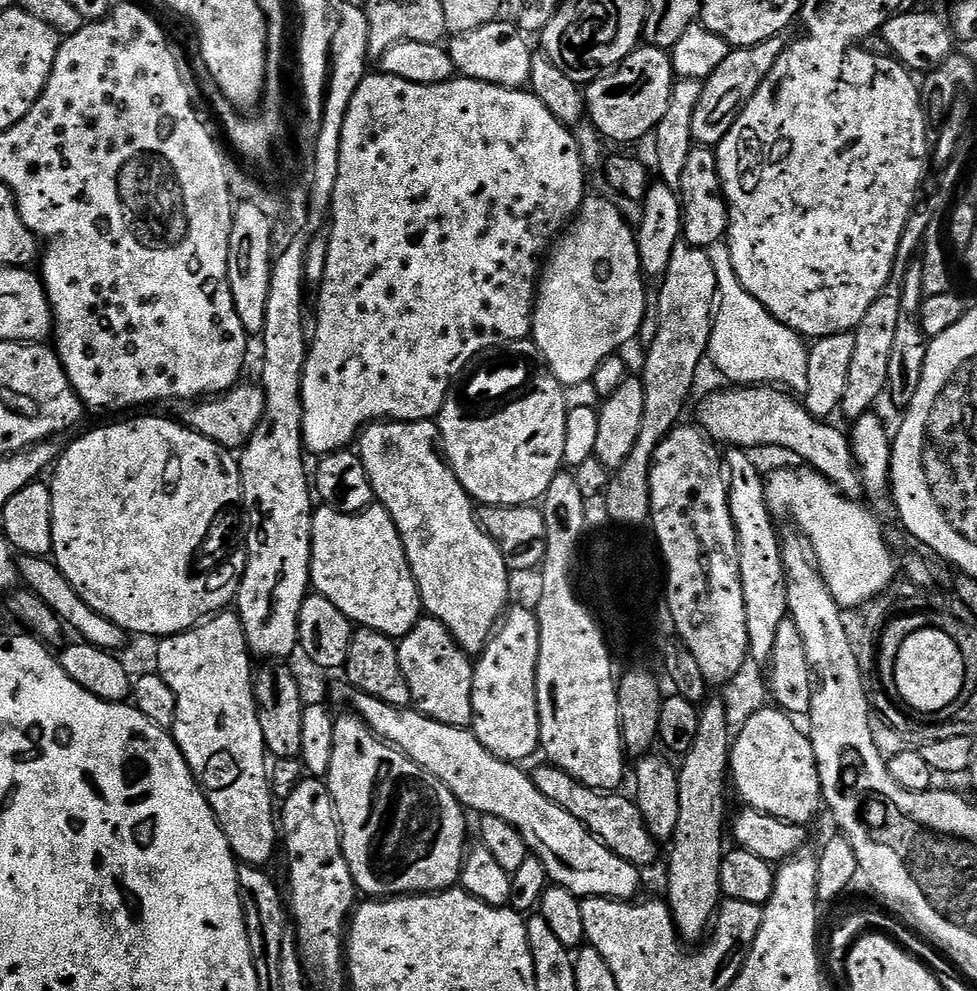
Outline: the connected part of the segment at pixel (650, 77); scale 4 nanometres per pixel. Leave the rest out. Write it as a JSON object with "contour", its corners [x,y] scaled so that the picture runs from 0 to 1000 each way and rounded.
{"contour":[[[656,46],[646,52],[637,62],[634,69],[625,70],[607,81],[600,89],[600,117],[619,142],[632,141],[635,145],[647,145],[658,137],[666,138],[671,132],[673,123],[682,115],[682,107],[686,107],[686,95],[690,84],[688,58],[681,49]]]}

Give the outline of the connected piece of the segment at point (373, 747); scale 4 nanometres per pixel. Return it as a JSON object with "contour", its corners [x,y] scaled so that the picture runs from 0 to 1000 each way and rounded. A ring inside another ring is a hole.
{"contour":[[[355,721],[344,723],[342,765],[338,765],[334,790],[342,805],[354,870],[365,897],[377,906],[455,900],[470,889],[471,879],[475,876],[475,851],[479,848],[475,812],[458,793],[444,785],[444,781],[428,774],[421,765],[394,751],[389,744],[382,743],[367,723]]]}

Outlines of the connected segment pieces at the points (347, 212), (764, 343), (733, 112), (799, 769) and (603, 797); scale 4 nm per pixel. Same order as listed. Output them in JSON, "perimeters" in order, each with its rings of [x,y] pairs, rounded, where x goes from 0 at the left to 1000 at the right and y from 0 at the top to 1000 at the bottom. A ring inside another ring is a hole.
{"perimeters":[[[[378,75],[374,77],[371,87],[362,91],[362,99],[358,99],[358,111],[354,111],[354,123],[350,123],[350,147],[346,159],[346,184],[342,188],[340,197],[340,209],[338,211],[338,232],[335,235],[336,255],[334,256],[334,272],[332,273],[332,285],[327,288],[328,308],[323,311],[323,340],[317,343],[315,360],[313,361],[311,380],[308,387],[308,408],[311,411],[311,451],[316,457],[319,456],[323,462],[337,460],[339,456],[351,456],[357,451],[356,448],[367,441],[371,433],[386,426],[393,426],[400,422],[405,426],[421,426],[423,424],[442,424],[449,421],[452,410],[456,406],[463,388],[467,386],[472,375],[499,352],[508,350],[509,347],[521,347],[524,343],[538,343],[545,337],[545,316],[547,304],[551,294],[551,284],[555,277],[555,267],[566,249],[567,243],[578,233],[579,227],[594,213],[594,207],[600,201],[598,194],[598,177],[600,171],[590,142],[586,130],[581,129],[542,91],[531,89],[515,89],[509,85],[498,85],[492,81],[480,81],[478,79],[464,79],[451,85],[429,85],[428,83],[416,83],[411,79],[403,79],[392,75]]],[[[744,245],[723,251],[735,281],[735,306],[729,325],[724,362],[749,390],[801,390],[815,398],[827,395],[827,353],[824,340],[809,329],[796,325],[759,289],[751,276]]],[[[799,34],[784,42],[776,42],[776,46],[749,48],[746,51],[743,63],[739,63],[739,67],[735,67],[735,71],[731,71],[731,75],[727,75],[724,81],[720,82],[719,99],[714,99],[708,128],[708,139],[713,146],[732,147],[739,143],[739,139],[743,139],[768,99],[772,99],[776,87],[780,87],[788,71],[792,71],[796,59],[808,43],[808,37]]],[[[783,712],[776,716],[758,739],[749,748],[749,766],[747,768],[747,787],[751,799],[758,803],[765,814],[788,821],[797,827],[810,831],[830,832],[830,827],[841,819],[841,804],[839,801],[839,782],[837,769],[833,761],[828,740],[822,734],[818,735],[816,728],[807,719],[798,717],[793,712]]],[[[553,773],[547,779],[547,786],[551,797],[555,797],[563,809],[575,813],[579,821],[592,825],[592,829],[596,829],[606,844],[611,844],[624,858],[628,858],[633,866],[641,866],[641,870],[656,878],[662,878],[675,866],[677,853],[665,842],[650,806],[643,804],[642,807],[636,801],[608,797],[568,773]]]]}

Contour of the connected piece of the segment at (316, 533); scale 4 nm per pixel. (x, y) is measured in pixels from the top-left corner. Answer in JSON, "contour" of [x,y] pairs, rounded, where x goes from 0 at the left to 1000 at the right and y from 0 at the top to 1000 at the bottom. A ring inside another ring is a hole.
{"contour":[[[335,511],[324,512],[319,518],[319,567],[316,575],[318,592],[327,600],[342,607],[342,612],[346,612],[346,616],[350,616],[350,620],[354,620],[368,634],[378,634],[402,644],[412,644],[416,639],[424,636],[432,624],[430,596],[420,575],[407,531],[403,531],[401,520],[391,512],[382,511],[363,519]]]}

